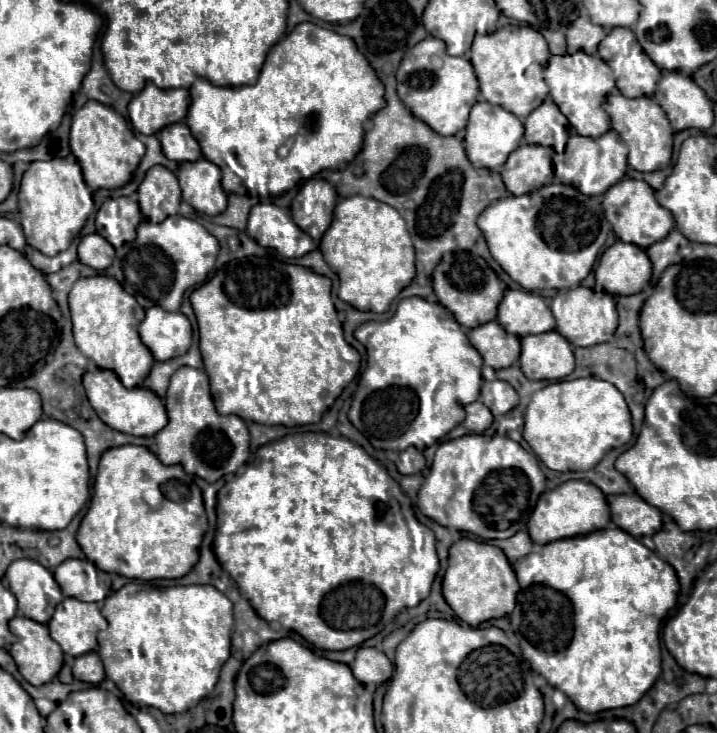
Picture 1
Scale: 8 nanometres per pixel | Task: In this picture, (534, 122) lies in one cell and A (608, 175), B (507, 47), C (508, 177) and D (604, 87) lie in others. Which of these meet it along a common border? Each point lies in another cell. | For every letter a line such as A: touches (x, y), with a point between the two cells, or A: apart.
A: touches (564, 146)
B: touches (536, 107)
C: touches (539, 145)
D: touches (561, 112)

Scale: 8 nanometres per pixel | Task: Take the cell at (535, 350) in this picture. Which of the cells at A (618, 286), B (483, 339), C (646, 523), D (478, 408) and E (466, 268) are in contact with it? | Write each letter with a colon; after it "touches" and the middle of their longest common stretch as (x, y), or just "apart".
A: apart
B: touches (520, 350)
C: apart
D: apart
E: apart

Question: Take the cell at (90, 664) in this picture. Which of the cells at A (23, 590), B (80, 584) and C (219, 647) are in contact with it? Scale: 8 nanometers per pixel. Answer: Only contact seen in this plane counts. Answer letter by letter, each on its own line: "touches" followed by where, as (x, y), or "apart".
A: apart
B: apart
C: touches (102, 663)

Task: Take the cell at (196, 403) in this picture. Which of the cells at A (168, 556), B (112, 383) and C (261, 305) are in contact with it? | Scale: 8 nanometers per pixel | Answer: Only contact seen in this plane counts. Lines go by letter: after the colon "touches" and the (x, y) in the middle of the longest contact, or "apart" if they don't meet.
A: touches (172, 464)
B: touches (167, 418)
C: touches (213, 400)

